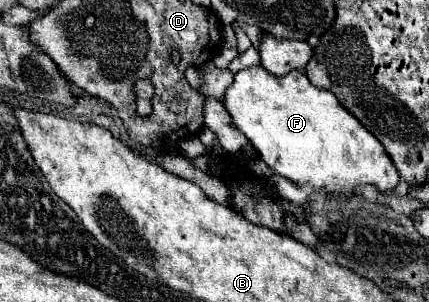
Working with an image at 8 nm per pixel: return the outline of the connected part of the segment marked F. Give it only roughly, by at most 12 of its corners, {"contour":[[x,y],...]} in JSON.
{"contour":[[248,67],[232,127],[296,185],[398,185],[384,145],[304,71]]}

